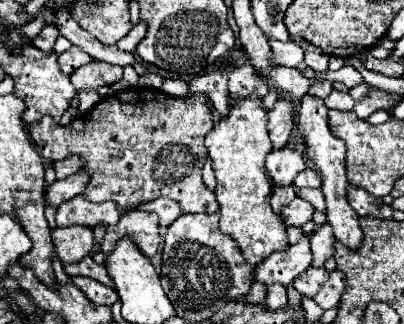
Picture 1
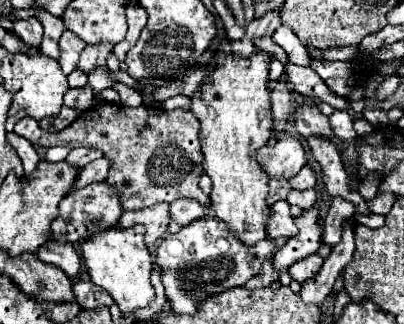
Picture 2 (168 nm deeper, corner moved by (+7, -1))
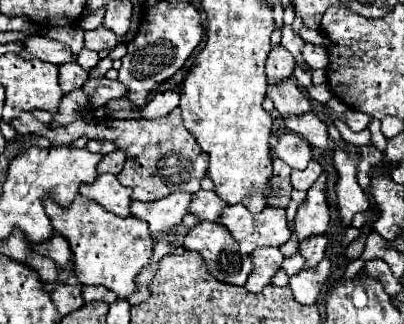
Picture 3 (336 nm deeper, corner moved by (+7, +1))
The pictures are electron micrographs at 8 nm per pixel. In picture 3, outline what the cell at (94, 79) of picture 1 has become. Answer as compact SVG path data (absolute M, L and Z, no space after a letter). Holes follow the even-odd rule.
M103 26L85 32L85 48L89 48L89 50L101 52L101 50L115 48L117 44L119 44L117 36L115 36L111 30L105 30Z

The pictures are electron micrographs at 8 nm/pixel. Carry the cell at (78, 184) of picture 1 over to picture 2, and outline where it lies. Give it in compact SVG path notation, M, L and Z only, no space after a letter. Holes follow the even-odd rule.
M105 158L93 160L93 164L87 164L83 168L83 172L79 174L79 178L75 182L75 188L83 188L83 186L87 186L91 182L103 182L105 176L107 176L107 172L109 172L109 168L111 168L109 160L105 160Z

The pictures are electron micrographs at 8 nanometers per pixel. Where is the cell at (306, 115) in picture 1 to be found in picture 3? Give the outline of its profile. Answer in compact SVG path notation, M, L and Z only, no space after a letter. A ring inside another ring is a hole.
M323 258L315 268L301 270L289 280L289 288L293 290L293 296L301 304L315 304L321 288L325 286L331 272L331 260Z

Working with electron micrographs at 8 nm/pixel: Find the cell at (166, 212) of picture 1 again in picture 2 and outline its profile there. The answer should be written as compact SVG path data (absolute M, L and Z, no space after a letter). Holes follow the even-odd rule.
M193 198L187 200L175 200L171 204L171 218L179 222L181 226L187 226L199 218L205 218L211 214L211 206L203 206Z

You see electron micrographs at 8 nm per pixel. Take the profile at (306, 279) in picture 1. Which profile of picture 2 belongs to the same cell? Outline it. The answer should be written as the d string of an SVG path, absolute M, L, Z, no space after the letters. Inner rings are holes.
M313 254L313 256L307 256L305 260L297 260L297 264L289 268L289 274L297 282L305 282L305 280L311 280L317 274L317 270L321 270L321 264L323 264L323 258L319 254Z

